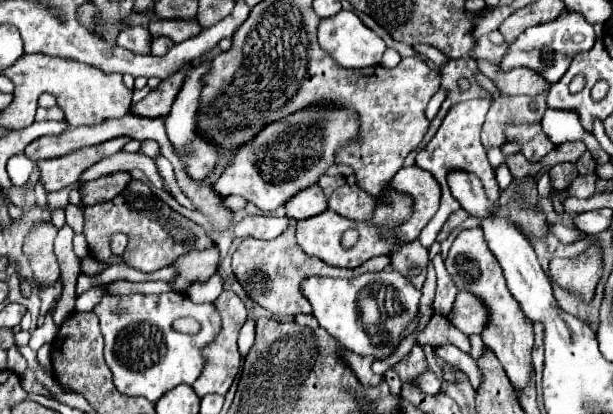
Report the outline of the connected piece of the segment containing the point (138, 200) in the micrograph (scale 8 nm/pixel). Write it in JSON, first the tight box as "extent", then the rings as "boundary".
{"extent":[84,178,214,274],"boundary":[[[134,178],[130,180],[128,188],[124,188],[124,192],[120,192],[110,202],[86,206],[84,220],[86,220],[84,236],[86,236],[92,258],[96,258],[100,262],[108,262],[108,258],[112,256],[110,238],[116,232],[120,232],[120,234],[126,234],[128,242],[130,242],[122,254],[124,262],[146,274],[156,272],[164,266],[170,266],[172,262],[176,262],[176,258],[180,258],[192,250],[202,250],[202,248],[214,246],[210,234],[200,224],[196,224],[196,222],[184,218],[182,214],[178,214],[176,210],[172,210],[168,204],[164,204],[160,198],[156,198],[144,182],[134,180]]]}

